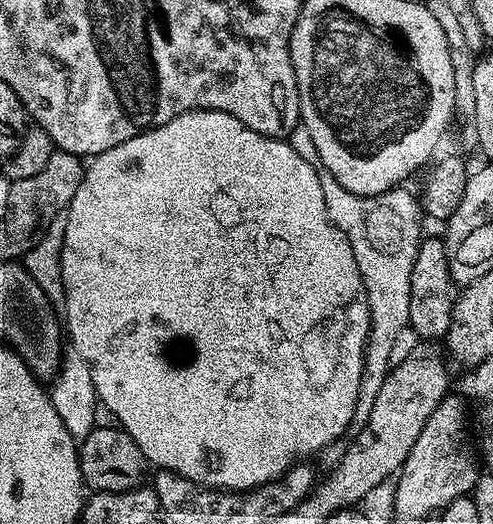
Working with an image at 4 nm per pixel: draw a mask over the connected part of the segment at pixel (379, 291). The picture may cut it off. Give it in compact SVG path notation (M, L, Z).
M322 170L321 176L324 208L328 208L330 223L344 232L348 244L352 244L352 256L356 256L356 268L360 268L370 309L370 338L366 341L360 396L356 400L356 412L352 412L350 421L350 430L357 432L364 428L368 412L372 412L376 392L380 392L380 384L384 384L386 375L390 372L398 337L407 333L410 325L408 300L412 264L416 264L416 252L424 237L423 219L420 217L419 199L402 190L406 188L395 188L376 196L360 196L356 192L348 192L344 184L335 180L332 172Z

